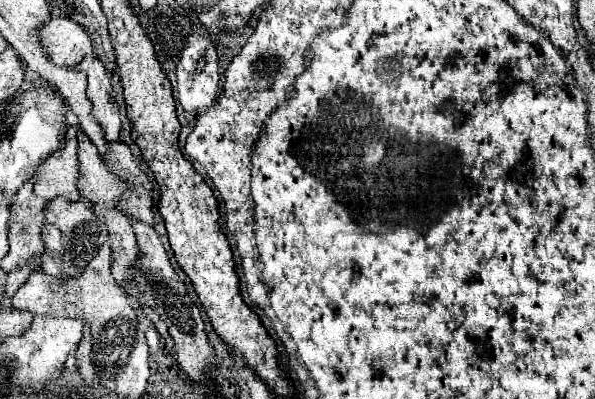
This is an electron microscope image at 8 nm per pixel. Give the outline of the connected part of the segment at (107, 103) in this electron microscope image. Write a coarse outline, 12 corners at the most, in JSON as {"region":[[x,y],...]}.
{"region":[[99,58],[77,70],[89,78],[87,96],[107,142],[121,140],[119,104]]}

